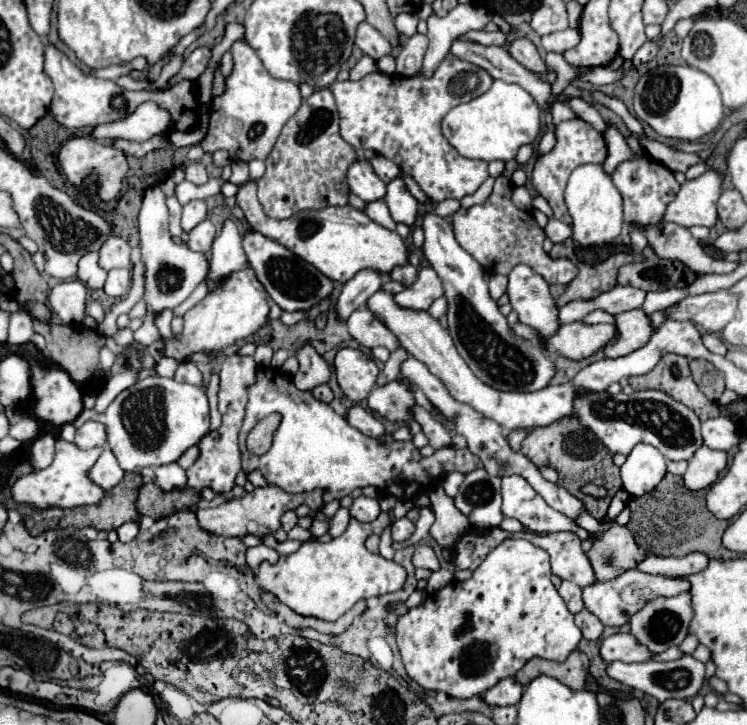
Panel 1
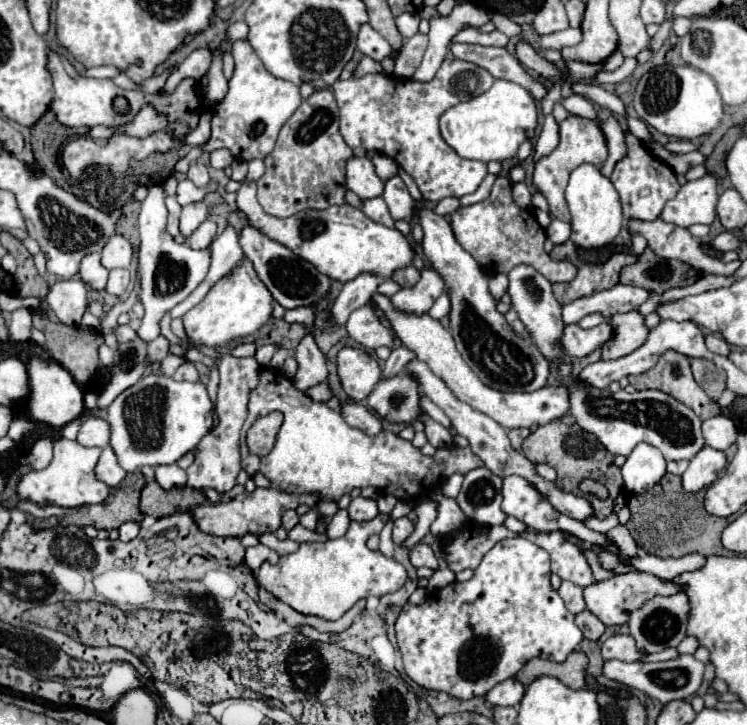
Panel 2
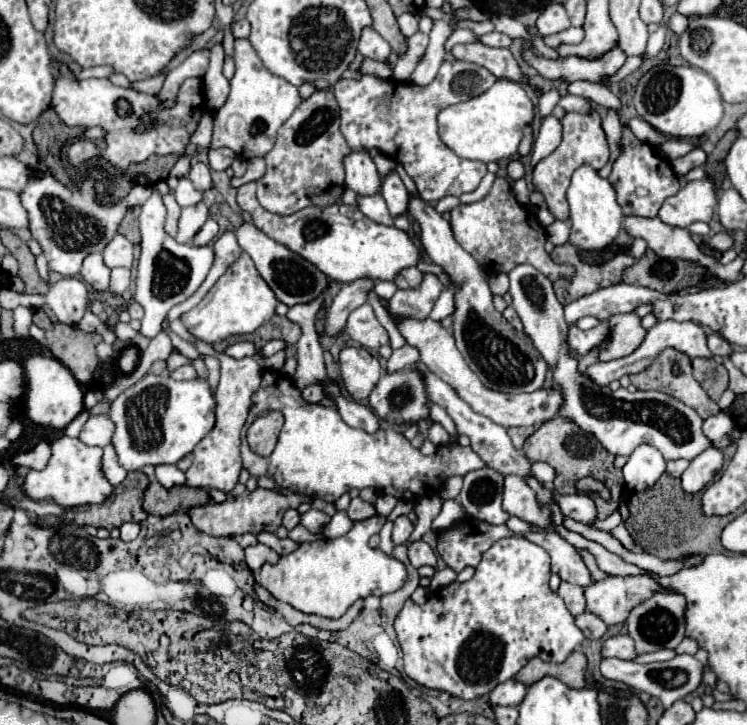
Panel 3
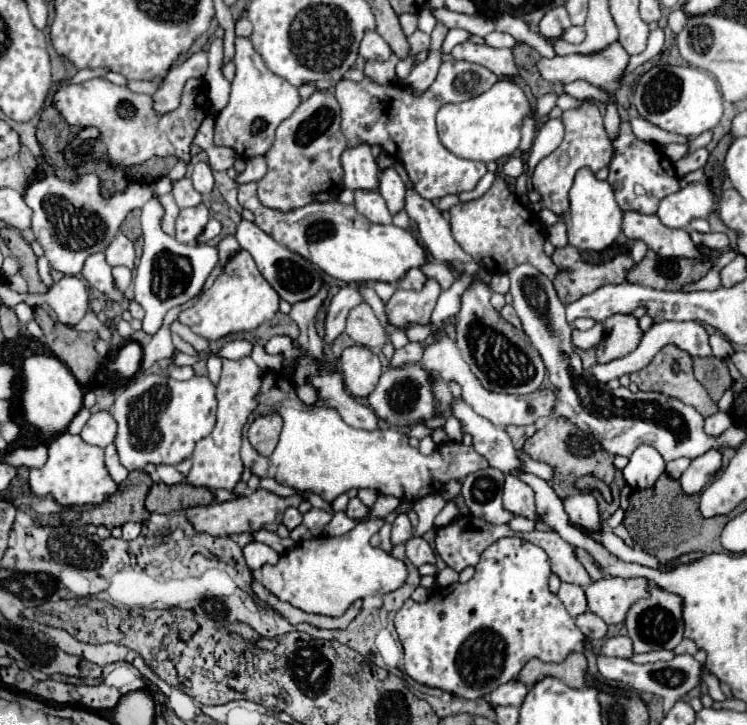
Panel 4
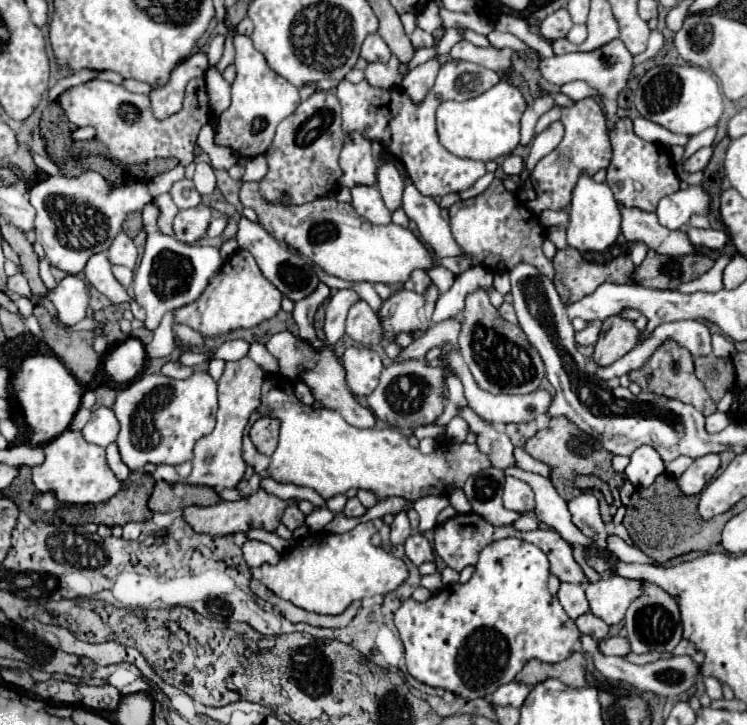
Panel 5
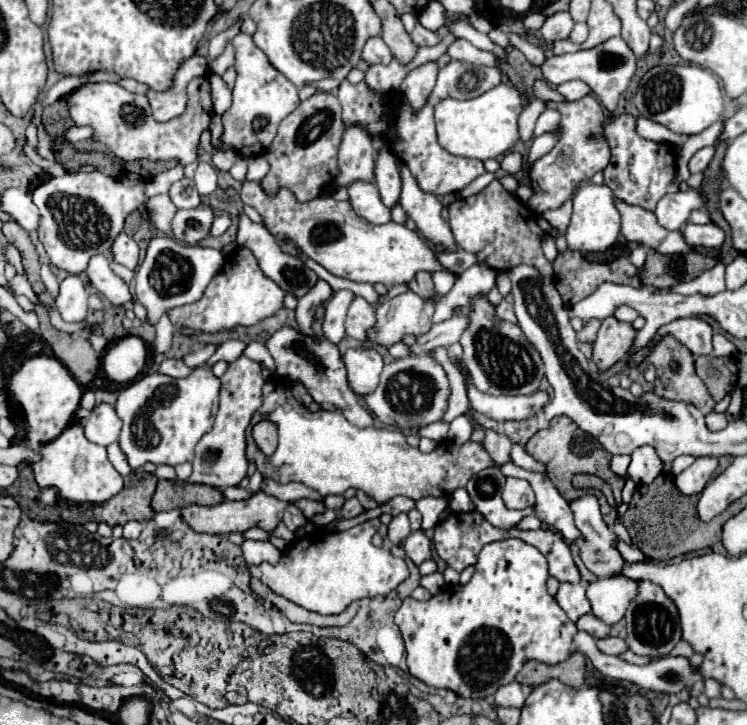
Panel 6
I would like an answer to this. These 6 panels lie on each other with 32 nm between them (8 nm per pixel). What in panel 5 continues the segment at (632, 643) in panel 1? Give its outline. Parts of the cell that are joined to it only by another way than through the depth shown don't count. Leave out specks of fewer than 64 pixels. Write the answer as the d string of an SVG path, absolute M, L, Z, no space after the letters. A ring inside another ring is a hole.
M614 636L614 638L604 638L598 642L598 648L602 654L608 654L608 656L626 656L630 652L630 644L626 638L620 638L620 636Z

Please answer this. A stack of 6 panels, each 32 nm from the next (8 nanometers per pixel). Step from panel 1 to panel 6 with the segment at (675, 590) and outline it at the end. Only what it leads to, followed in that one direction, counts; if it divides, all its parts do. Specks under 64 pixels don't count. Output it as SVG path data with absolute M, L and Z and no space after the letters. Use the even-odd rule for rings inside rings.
M598 578L588 584L586 596L592 604L592 614L608 626L622 620L630 600L636 596L636 582L628 578Z

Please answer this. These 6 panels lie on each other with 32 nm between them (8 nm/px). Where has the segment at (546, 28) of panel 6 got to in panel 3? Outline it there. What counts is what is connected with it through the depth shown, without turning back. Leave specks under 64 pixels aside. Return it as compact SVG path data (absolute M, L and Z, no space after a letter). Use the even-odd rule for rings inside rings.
M558 2L548 4L548 8L540 14L540 18L536 22L536 28L542 36L558 34L558 32L570 28L570 20L568 20L568 14L566 14L564 6L558 4Z

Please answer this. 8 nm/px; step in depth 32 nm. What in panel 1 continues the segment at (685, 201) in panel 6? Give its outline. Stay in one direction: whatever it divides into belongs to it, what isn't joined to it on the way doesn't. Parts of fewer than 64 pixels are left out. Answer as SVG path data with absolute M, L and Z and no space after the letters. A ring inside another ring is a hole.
M706 170L696 180L686 180L668 204L664 212L664 222L674 222L684 228L708 226L712 228L718 220L716 202L720 198L722 176L714 170Z

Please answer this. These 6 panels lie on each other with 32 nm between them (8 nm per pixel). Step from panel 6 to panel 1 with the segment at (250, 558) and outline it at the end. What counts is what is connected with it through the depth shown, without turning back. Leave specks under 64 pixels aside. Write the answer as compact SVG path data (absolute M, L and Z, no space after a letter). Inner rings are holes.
M264 544L254 546L254 548L248 548L248 552L246 552L246 562L248 562L248 566L250 566L252 570L256 570L264 560L268 560L270 564L276 564L278 552L272 550L272 548L268 548L268 546L264 546Z

